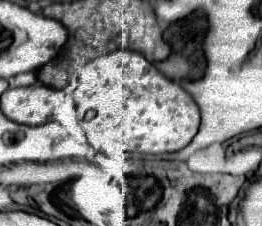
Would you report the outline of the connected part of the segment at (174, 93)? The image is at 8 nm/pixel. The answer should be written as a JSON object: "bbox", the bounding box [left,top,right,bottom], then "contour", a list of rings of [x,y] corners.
{"bbox":[74,50,200,156],"contour":[[[112,50],[108,54],[92,58],[78,74],[78,86],[74,90],[74,102],[80,118],[80,126],[86,132],[90,146],[106,156],[120,154],[164,154],[176,152],[190,144],[200,126],[200,112],[192,96],[174,80],[166,78],[154,68],[142,54],[134,50]]]}

